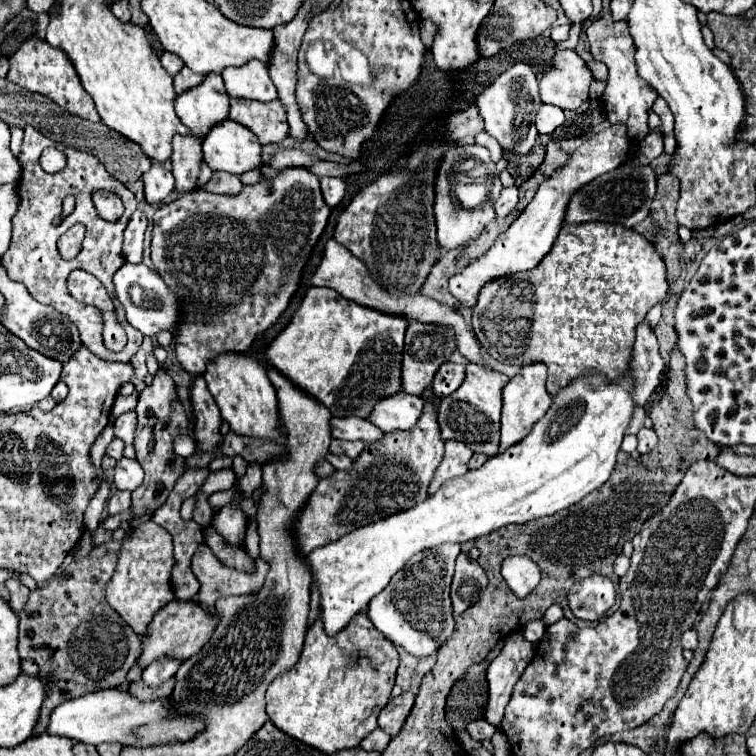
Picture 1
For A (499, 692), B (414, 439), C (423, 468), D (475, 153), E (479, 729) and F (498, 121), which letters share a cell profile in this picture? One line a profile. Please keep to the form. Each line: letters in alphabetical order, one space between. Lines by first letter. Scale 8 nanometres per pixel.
A
B C
D
E
F

